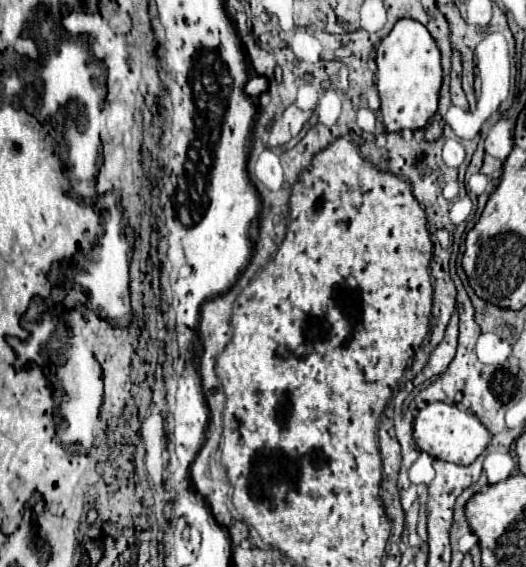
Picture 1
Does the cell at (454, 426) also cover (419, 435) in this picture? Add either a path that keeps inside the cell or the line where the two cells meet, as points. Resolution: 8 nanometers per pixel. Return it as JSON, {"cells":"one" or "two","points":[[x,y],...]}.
{"cells":"one","points":[[438,421]]}

